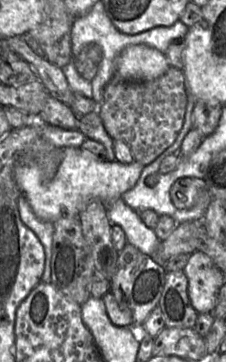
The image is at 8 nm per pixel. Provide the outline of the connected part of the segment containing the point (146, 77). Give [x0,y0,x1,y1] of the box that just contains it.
[115,45,170,82]

